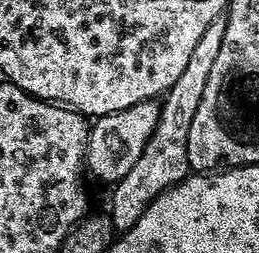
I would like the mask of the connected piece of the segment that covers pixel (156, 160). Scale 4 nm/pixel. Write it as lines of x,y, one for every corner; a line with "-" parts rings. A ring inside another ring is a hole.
223,17
213,19
209,27
205,27
205,35
193,47
189,55
189,63
185,71
177,78
177,83
169,87
161,98
159,118
153,135
149,135
149,143
145,143
145,151
141,151
141,159
133,163
129,175
123,176
112,186
111,206
107,212
111,216
116,232
123,232
133,227
137,219
148,209
149,203
163,193
169,186
176,185
189,176
189,126
193,124
193,115
197,115
197,107
201,104
201,95
205,95
205,83
209,83
209,71
213,71
213,62
221,52
221,39
225,39
226,20

